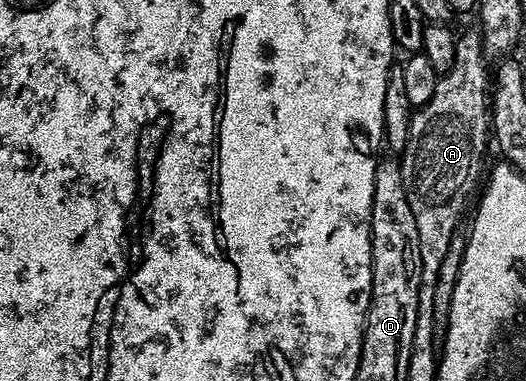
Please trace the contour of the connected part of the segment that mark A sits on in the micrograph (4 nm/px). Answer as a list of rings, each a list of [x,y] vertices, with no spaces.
[[[480,29],[461,34],[456,43],[451,68],[438,77],[429,103],[410,117],[409,139],[399,156],[407,204],[411,204],[415,228],[419,228],[421,296],[425,300],[432,299],[443,256],[447,256],[451,240],[458,233],[465,201],[481,174],[481,153],[485,150],[485,136],[491,130],[487,109],[491,74],[485,71],[487,55],[481,45]]]

